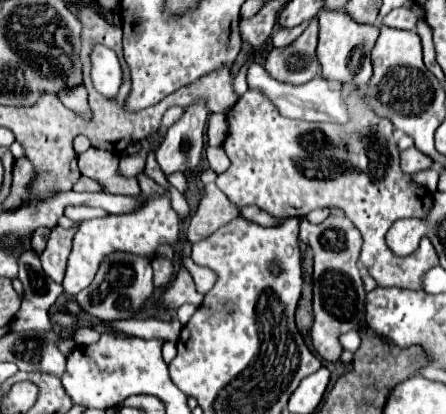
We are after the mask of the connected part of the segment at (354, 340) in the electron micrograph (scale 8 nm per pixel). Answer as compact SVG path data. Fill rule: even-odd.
M352 330L352 332L346 332L346 334L342 334L340 342L342 342L344 350L356 352L356 350L358 350L358 346L360 346L360 334L358 334L358 330Z

